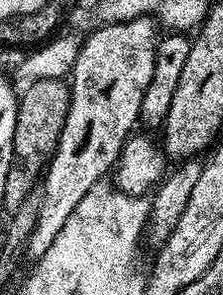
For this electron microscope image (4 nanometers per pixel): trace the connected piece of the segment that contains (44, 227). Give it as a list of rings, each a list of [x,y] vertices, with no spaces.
[[[150,16],[135,17],[132,21],[113,21],[100,24],[100,29],[95,29],[82,40],[75,65],[69,74],[71,87],[71,102],[69,111],[65,115],[65,127],[61,127],[59,142],[55,154],[45,166],[45,176],[41,181],[43,202],[40,214],[33,233],[29,235],[25,253],[32,262],[40,261],[53,247],[53,239],[61,235],[61,227],[65,227],[69,215],[85,199],[89,190],[95,188],[104,180],[103,177],[114,170],[119,154],[128,137],[132,136],[134,125],[140,124],[139,112],[141,99],[145,99],[145,87],[149,87],[149,79],[153,79],[153,63],[155,62],[155,46],[157,44],[156,22]]]

